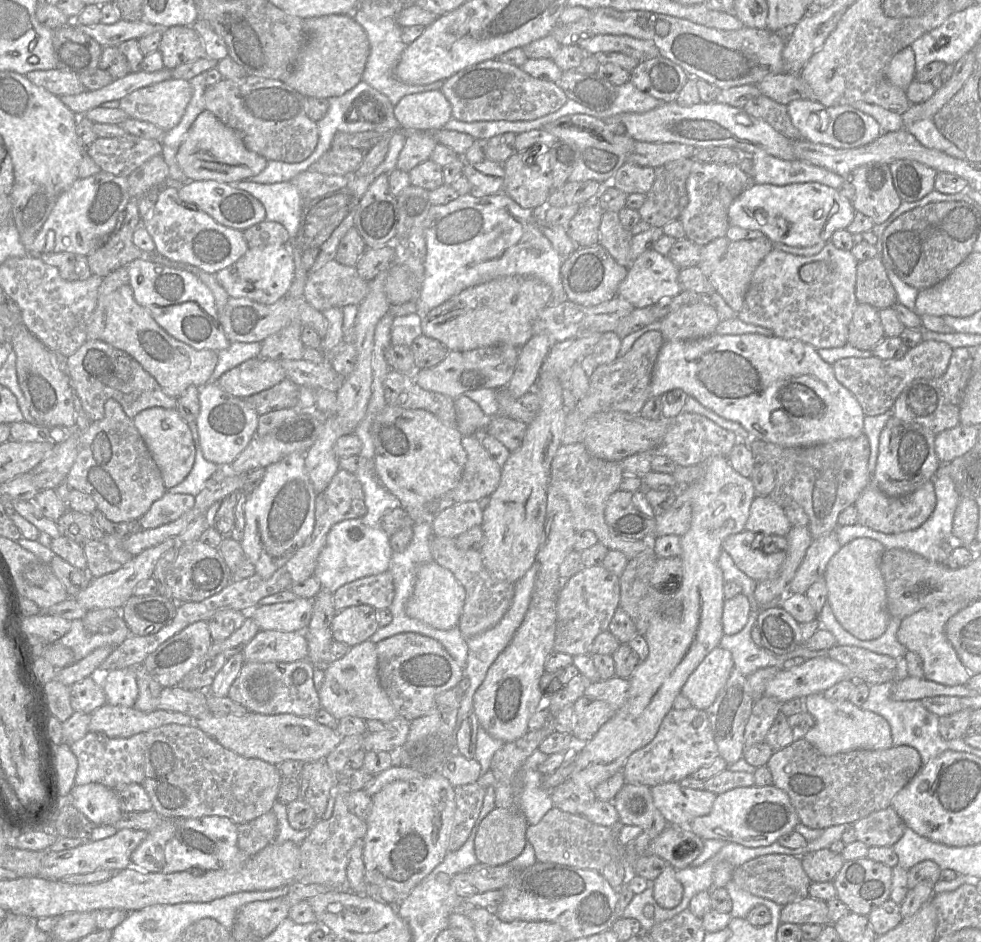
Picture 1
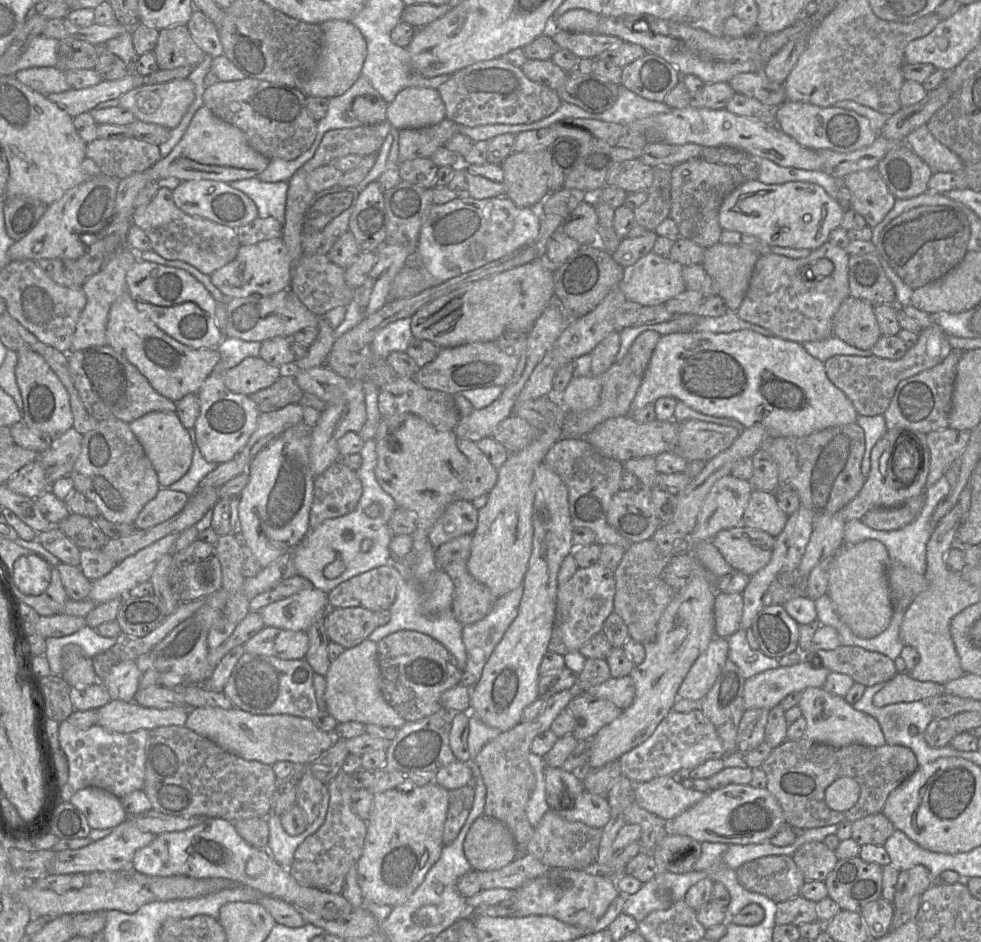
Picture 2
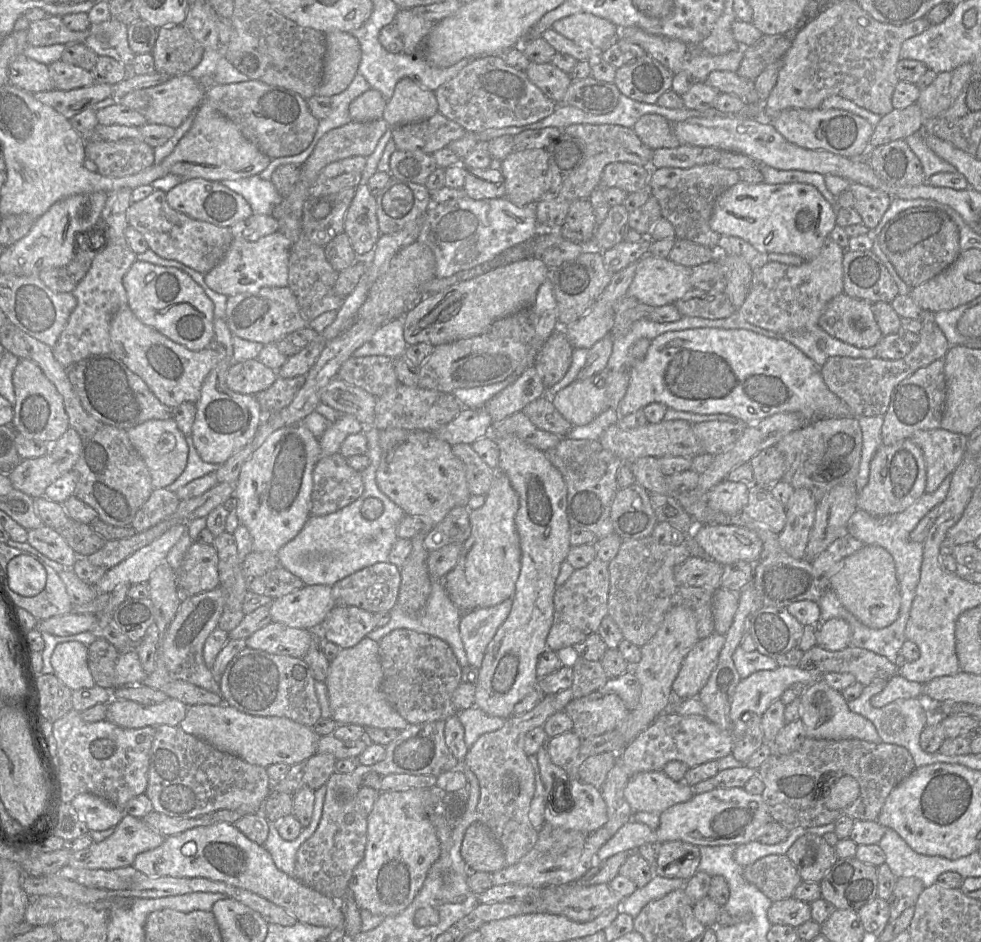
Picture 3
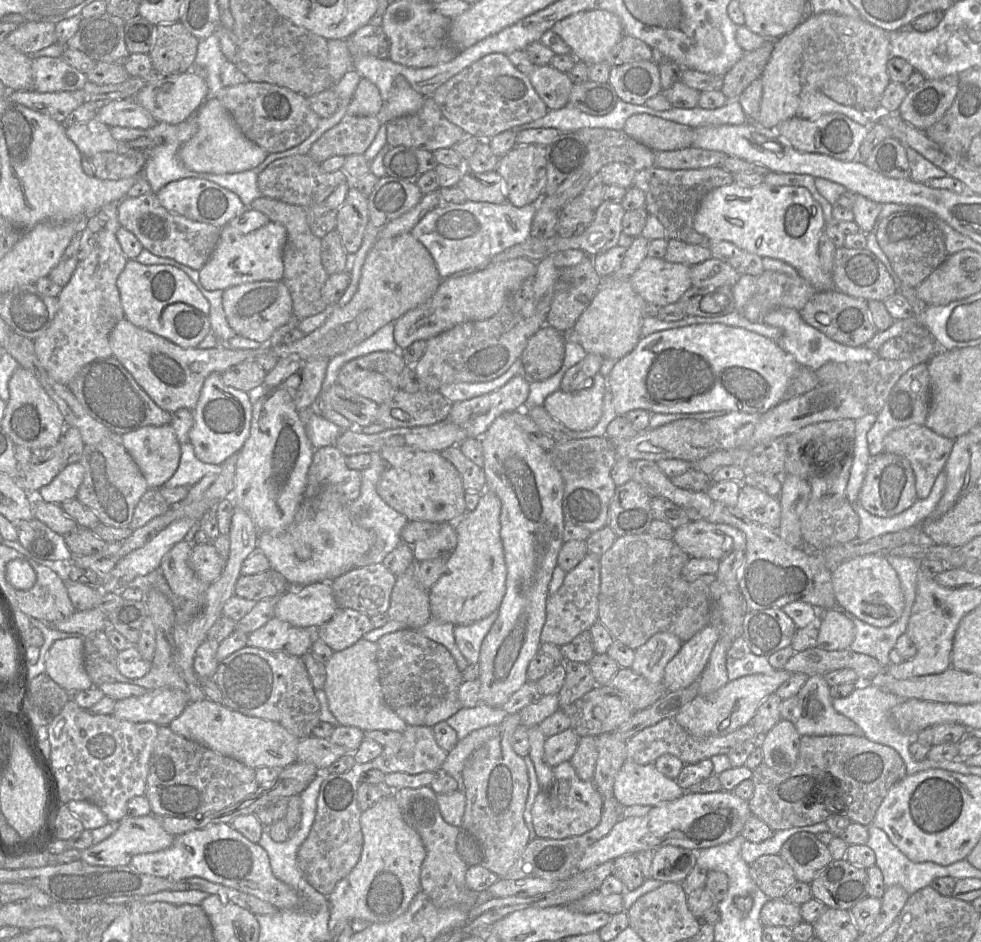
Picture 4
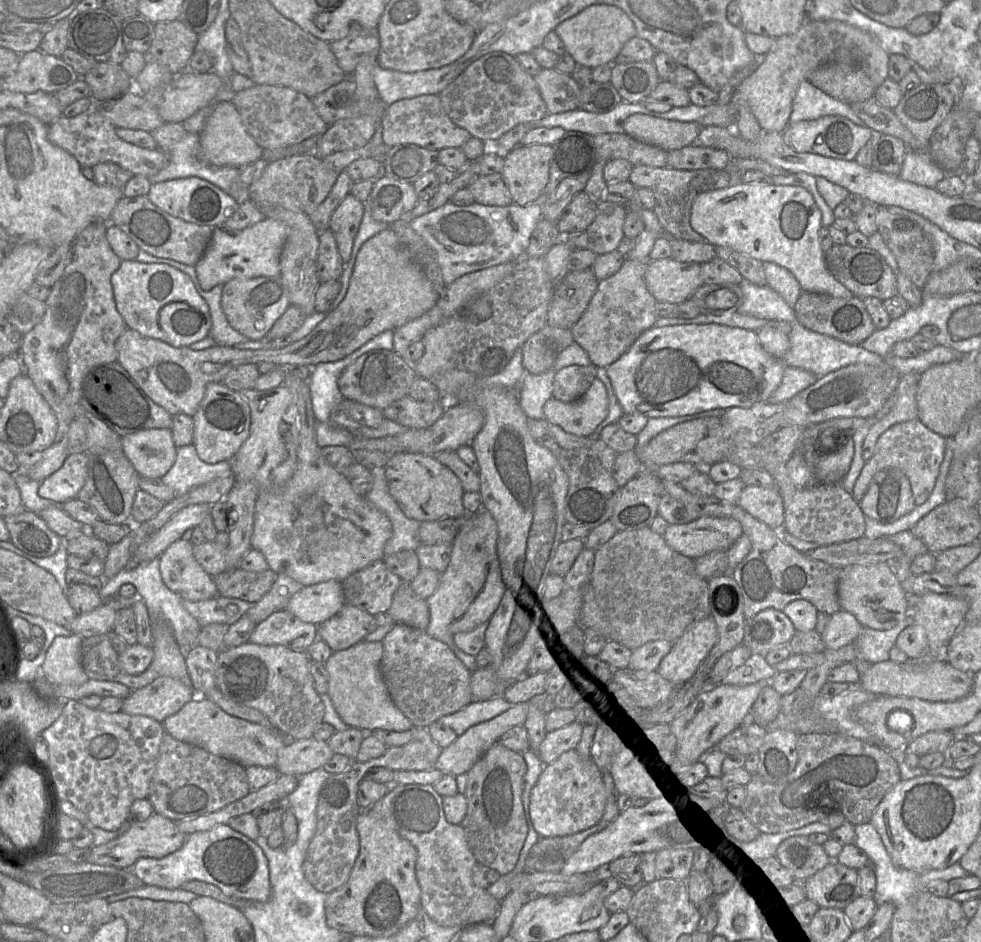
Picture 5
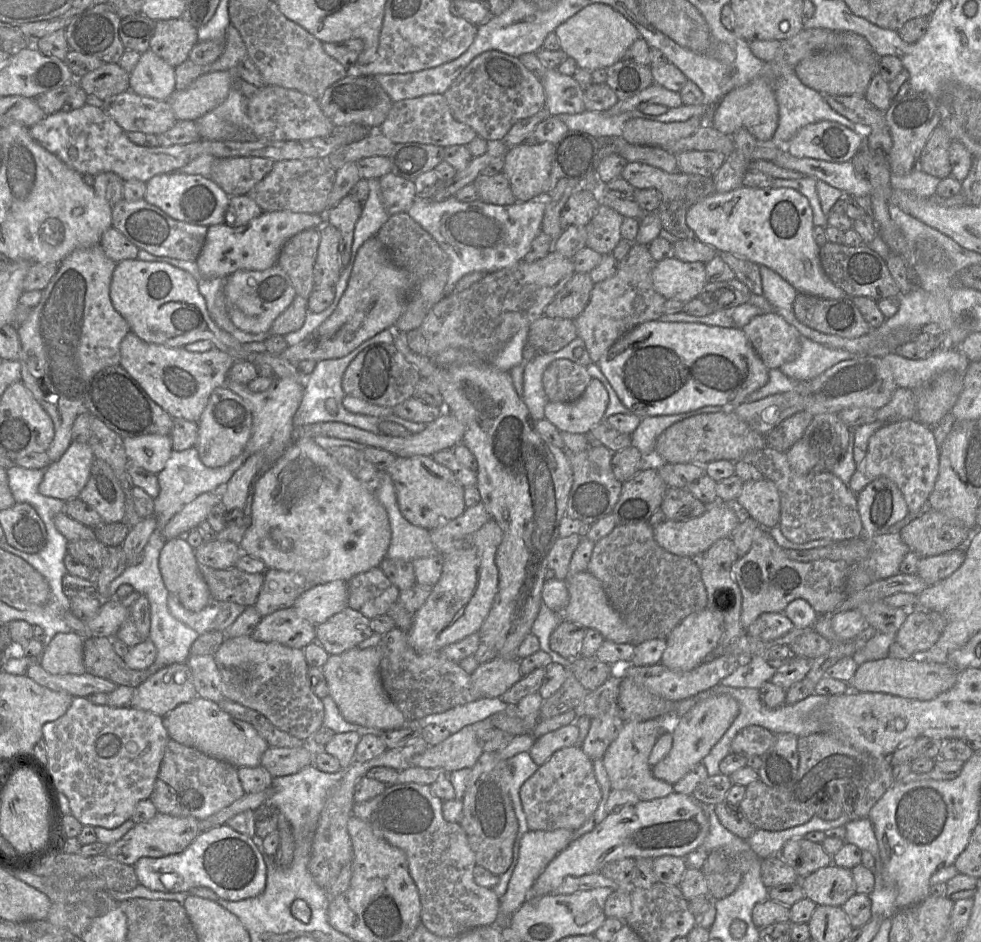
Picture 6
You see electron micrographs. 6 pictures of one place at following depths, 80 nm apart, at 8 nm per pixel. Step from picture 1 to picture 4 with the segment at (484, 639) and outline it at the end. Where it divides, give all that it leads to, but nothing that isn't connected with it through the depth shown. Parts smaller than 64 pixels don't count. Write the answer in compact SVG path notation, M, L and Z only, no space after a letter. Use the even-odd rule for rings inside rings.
M498 611L469 625L454 628L454 637L459 650L469 664L479 662L482 642L498 617Z

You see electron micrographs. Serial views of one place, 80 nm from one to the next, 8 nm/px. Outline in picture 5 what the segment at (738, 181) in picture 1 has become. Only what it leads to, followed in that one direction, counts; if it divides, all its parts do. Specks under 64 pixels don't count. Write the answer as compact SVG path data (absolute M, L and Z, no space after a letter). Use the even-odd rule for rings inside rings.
M633 166L629 179L636 188L649 188L655 197L653 212L661 226L669 235L690 242L707 242L690 224L691 208L694 200L703 192L722 189L732 184L732 176L727 169L679 170L670 167Z

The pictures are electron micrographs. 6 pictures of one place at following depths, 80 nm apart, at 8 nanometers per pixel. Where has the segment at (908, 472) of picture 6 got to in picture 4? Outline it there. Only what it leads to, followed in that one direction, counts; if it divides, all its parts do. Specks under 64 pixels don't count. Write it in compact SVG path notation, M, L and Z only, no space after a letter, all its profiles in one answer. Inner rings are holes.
M911 424L890 432L883 440L883 452L904 456L915 474L918 499L929 496L938 474L944 470L952 451L955 439L941 436L925 425Z

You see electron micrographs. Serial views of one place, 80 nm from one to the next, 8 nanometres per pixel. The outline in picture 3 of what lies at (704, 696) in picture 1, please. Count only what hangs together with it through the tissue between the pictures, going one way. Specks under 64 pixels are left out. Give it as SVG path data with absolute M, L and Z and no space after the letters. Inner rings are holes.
M714 632L700 639L691 649L672 684L673 694L677 698L698 696L718 663L724 643L724 635Z

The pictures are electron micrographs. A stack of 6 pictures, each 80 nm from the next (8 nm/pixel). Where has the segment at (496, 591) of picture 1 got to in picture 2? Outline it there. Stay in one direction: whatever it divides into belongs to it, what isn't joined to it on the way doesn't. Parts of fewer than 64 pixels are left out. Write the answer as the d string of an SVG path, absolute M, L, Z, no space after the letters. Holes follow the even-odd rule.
M454 561L444 567L454 585L452 611L462 625L483 619L497 601L490 589L468 571L466 561Z

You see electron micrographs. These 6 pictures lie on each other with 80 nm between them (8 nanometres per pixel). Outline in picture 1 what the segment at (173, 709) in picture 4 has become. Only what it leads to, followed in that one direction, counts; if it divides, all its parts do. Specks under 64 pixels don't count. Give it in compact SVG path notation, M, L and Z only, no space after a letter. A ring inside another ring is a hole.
M105 703L91 713L88 731L108 738L127 738L166 724L194 725L192 720L180 712L161 709L143 712L134 707Z

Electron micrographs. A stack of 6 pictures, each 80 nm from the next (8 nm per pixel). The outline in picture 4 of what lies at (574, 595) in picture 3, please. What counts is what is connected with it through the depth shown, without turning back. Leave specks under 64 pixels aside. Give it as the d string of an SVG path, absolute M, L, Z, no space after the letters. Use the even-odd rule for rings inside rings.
M587 553L573 570L566 573L560 588L549 595L546 603L546 621L540 636L541 643L561 647L583 631L589 630L598 621L600 582L600 557Z

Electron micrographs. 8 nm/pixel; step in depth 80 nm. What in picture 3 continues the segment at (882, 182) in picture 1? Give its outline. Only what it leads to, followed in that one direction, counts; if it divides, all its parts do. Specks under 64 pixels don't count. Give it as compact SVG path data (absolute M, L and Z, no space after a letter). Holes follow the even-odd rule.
M850 183L849 190L854 197L853 208L862 218L862 224L873 230L888 209L891 198L887 193L859 183Z

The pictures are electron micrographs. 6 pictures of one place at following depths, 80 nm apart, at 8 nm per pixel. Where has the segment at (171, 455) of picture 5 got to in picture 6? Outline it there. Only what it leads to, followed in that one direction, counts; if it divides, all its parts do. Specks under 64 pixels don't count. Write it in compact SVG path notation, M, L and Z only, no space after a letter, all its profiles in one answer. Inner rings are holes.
M143 435L122 439L127 458L156 475L164 469L172 452L169 435Z

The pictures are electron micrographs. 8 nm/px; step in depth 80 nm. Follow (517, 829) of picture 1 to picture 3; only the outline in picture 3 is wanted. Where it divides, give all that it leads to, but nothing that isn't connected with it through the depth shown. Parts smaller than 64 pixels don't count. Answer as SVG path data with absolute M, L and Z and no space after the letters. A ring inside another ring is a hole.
M477 820L467 828L460 852L471 871L492 873L506 866L502 846L490 829Z

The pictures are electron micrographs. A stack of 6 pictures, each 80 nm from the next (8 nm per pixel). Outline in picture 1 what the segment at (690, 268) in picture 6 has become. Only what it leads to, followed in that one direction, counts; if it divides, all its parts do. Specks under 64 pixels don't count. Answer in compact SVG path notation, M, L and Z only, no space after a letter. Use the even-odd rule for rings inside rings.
M649 249L628 267L617 296L635 308L650 307L683 291L678 281L680 268L668 256Z

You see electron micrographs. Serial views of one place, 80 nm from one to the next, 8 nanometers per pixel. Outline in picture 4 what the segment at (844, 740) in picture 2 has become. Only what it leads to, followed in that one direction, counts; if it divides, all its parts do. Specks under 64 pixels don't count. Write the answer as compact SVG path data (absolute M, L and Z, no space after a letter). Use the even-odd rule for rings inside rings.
M824 675L810 676L797 696L799 716L794 724L801 736L863 735L855 722L834 709Z

